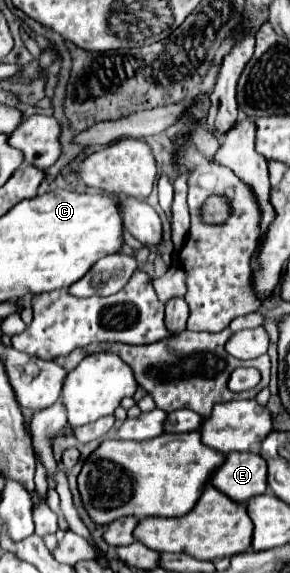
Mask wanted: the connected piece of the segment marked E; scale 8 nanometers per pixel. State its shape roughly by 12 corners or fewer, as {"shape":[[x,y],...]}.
{"shape":[[229,453],[209,483],[235,503],[267,491],[267,463]]}

